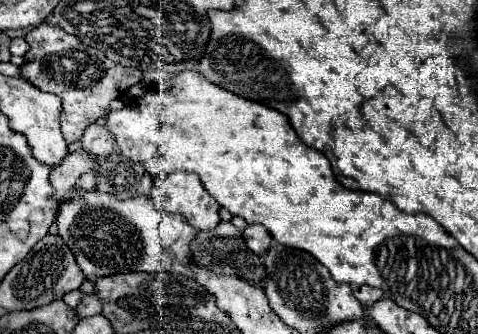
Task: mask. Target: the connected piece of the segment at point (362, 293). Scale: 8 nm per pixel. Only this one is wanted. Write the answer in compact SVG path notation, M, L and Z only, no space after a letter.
M361 285L361 287L353 287L353 295L361 301L361 305L371 305L383 297L383 291L379 291L375 287Z

